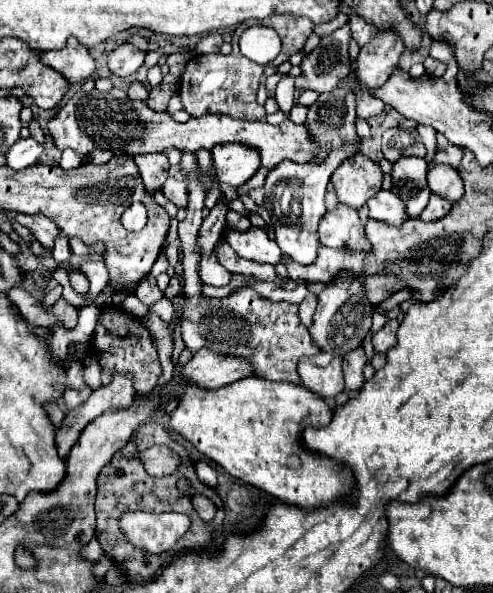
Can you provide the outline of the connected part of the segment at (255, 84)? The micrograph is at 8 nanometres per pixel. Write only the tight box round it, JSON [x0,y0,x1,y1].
[179,20,263,120]

